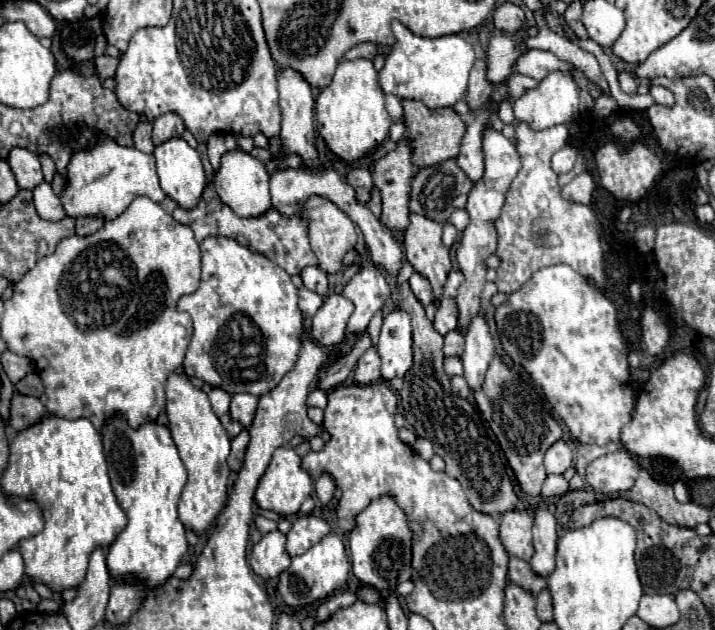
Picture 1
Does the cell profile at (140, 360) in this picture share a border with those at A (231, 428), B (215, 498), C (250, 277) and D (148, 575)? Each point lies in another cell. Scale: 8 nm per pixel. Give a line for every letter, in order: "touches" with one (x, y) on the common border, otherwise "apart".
A: apart
B: touches (165, 385)
C: touches (188, 312)
D: touches (126, 421)

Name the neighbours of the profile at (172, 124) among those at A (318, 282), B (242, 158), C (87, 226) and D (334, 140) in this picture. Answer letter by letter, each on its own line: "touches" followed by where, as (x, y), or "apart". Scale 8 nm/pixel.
A: apart
B: apart
C: apart
D: apart

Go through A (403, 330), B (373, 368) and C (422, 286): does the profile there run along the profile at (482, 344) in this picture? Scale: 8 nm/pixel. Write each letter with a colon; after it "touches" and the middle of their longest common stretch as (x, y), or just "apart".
A: apart
B: apart
C: apart

